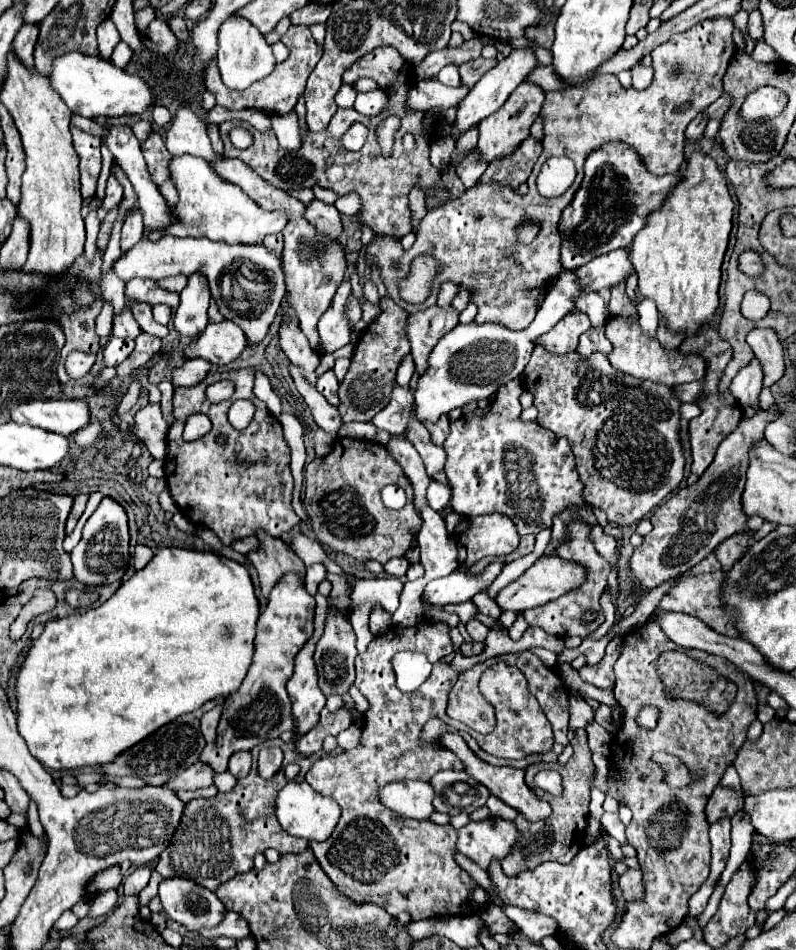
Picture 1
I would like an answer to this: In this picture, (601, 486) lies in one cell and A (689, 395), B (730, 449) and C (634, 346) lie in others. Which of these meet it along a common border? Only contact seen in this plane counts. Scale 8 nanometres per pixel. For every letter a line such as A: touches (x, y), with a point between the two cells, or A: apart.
A: touches (675, 396)
B: touches (663, 501)
C: touches (634, 376)

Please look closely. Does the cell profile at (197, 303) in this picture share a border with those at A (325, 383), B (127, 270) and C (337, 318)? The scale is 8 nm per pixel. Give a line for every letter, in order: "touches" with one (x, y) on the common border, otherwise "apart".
A: apart
B: touches (203, 276)
C: apart

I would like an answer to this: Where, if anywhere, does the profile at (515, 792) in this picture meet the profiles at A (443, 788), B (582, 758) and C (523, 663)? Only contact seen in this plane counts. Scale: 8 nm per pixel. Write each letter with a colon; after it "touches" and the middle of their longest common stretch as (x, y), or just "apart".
A: touches (478, 781)
B: touches (541, 800)
C: touches (497, 765)

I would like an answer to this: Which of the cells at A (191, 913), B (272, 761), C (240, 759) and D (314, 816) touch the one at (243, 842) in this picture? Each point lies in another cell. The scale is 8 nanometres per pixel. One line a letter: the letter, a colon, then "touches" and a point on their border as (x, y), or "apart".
A: touches (190, 880)
B: touches (278, 770)
C: touches (250, 768)
D: touches (276, 798)

